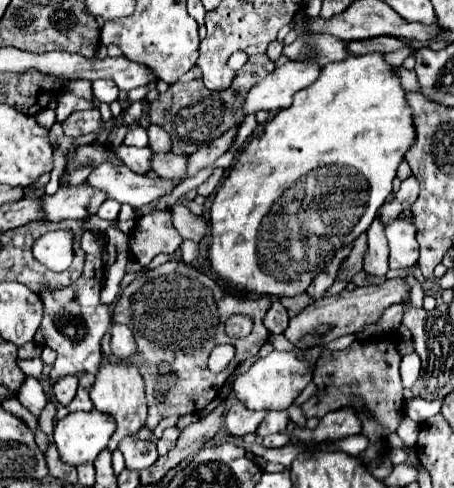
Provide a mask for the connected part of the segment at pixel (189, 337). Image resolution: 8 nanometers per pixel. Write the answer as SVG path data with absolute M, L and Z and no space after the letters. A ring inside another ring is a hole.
M185 262L161 264L159 268L147 270L141 278L133 280L121 292L113 306L113 322L129 326L139 346L139 352L135 352L133 360L135 364L139 364L145 378L145 396L149 406L145 426L153 430L167 416L199 414L201 410L205 410L205 406L219 396L223 382L229 376L229 372L213 374L207 368L209 352L219 344L231 344L235 346L235 362L257 356L265 336L269 334L263 326L263 316L267 314L269 306L271 300L267 296L261 296L257 300L239 298L223 284ZM233 314L247 314L253 318L253 332L247 338L233 340L225 334L225 320ZM161 362L171 364L177 374L177 382L163 404L155 400L155 386L159 382L157 366Z

